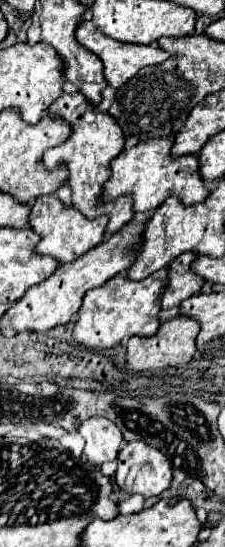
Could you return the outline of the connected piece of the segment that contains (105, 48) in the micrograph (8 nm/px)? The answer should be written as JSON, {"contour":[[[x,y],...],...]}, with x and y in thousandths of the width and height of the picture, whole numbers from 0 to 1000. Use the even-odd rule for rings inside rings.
{"contour":[[[364,38],[338,49],[338,71],[462,115],[462,141],[507,163],[596,141],[631,122],[720,115],[756,104],[738,93],[676,82],[578,82],[489,71],[427,57],[409,38]]]}

